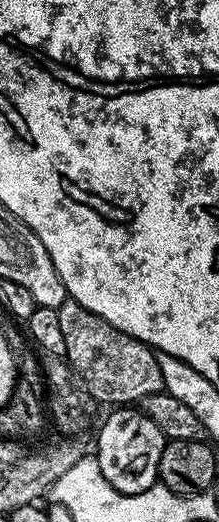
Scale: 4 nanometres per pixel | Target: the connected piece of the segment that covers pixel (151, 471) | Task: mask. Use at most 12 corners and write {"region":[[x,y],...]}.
{"region":[[123,405],[99,427],[97,458],[113,489],[156,486],[167,440]]}

